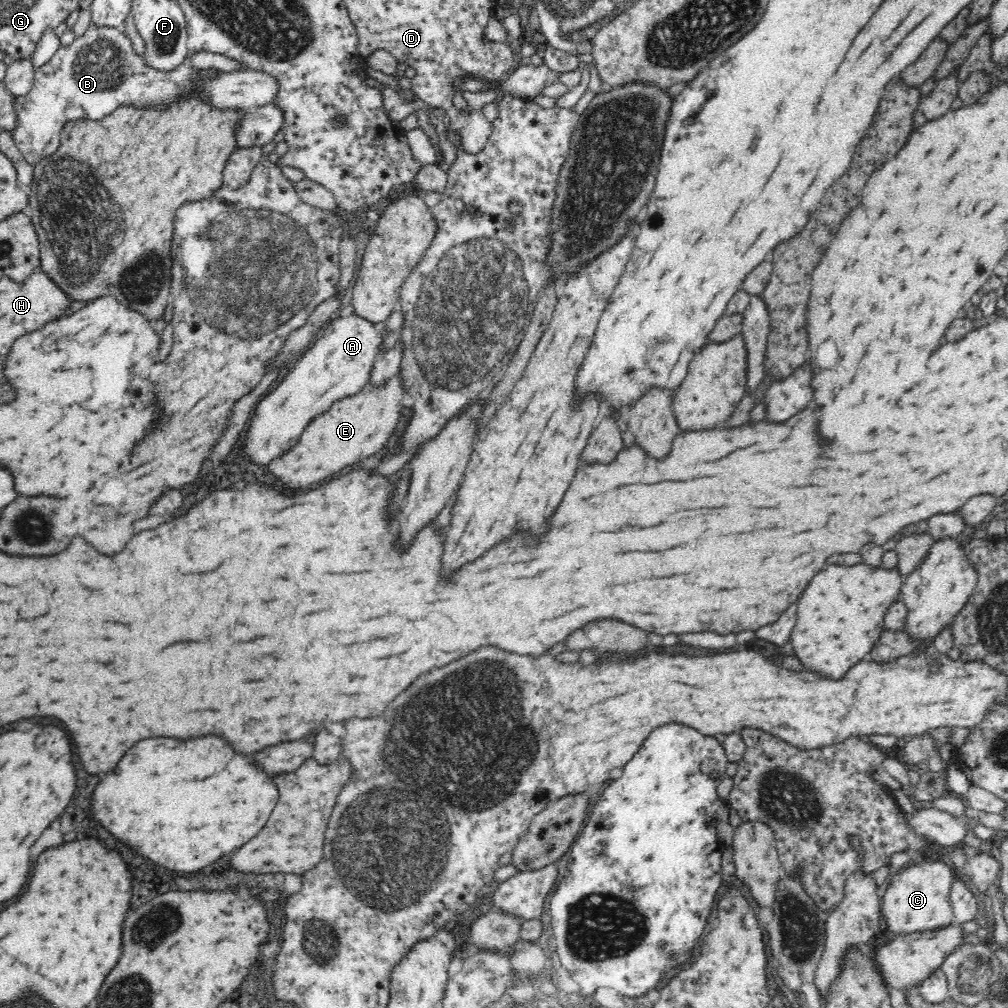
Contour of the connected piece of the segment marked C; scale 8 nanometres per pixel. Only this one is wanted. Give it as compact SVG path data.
M943 859L913 861L893 872L893 877L881 898L883 928L896 935L938 930L953 923L950 886L955 880L952 869Z

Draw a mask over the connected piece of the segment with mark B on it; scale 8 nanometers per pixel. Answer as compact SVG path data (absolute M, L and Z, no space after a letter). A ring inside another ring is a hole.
M90 25L83 36L76 37L70 46L59 48L46 64L35 70L32 88L24 96L14 100L17 123L10 131L10 135L24 160L34 166L57 151L61 129L71 121L100 121L121 106L163 111L186 97L202 99L202 101L210 103L214 109L236 109L240 113L246 113L254 108L269 105L276 98L276 92L278 92L276 79L260 71L246 69L230 72L215 71L212 76L203 78L199 74L199 70L192 67L188 61L177 66L171 73L156 71L152 67L148 67L144 63L144 59L134 52L132 42L124 35L123 29Z

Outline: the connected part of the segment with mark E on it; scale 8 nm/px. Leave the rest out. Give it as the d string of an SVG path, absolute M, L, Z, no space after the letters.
M399 376L387 380L380 388L367 383L360 392L334 402L324 414L317 416L304 429L298 446L276 458L268 466L268 472L288 490L308 488L310 484L332 476L340 468L382 450L382 446L394 434L402 412L410 406L412 398L406 395Z

